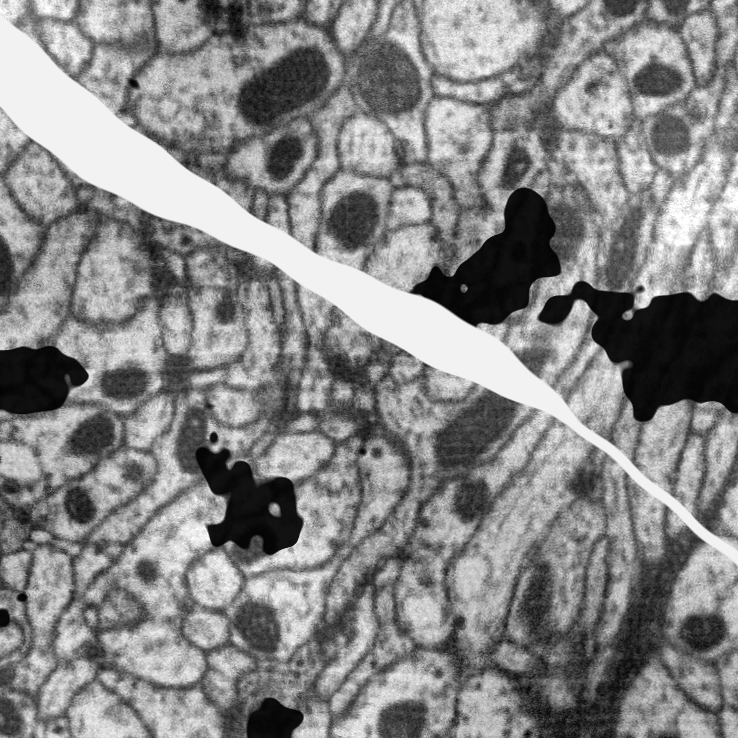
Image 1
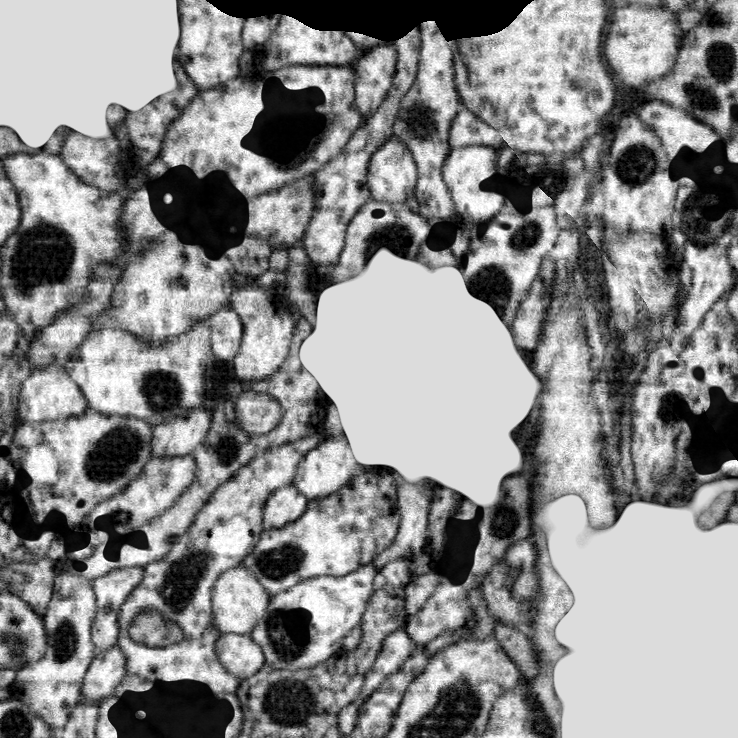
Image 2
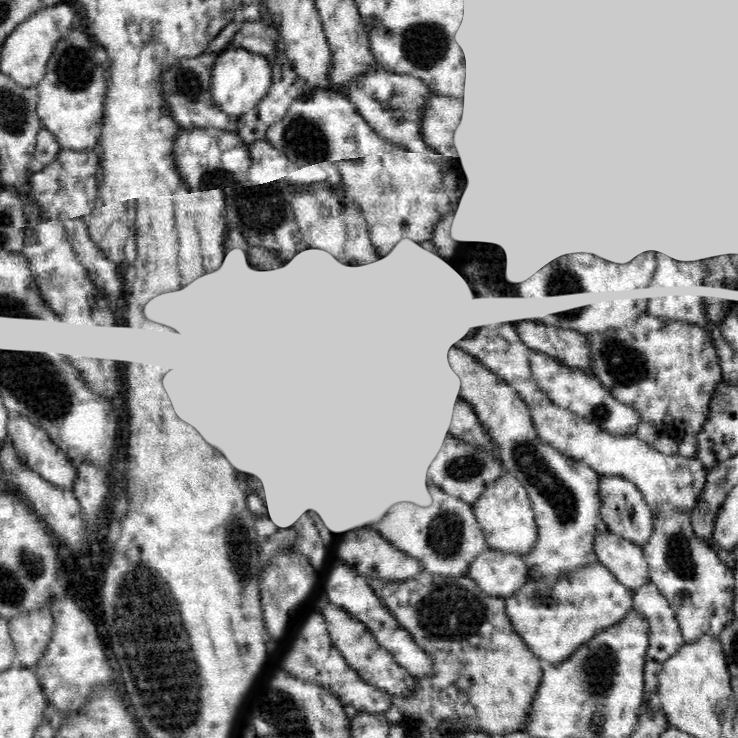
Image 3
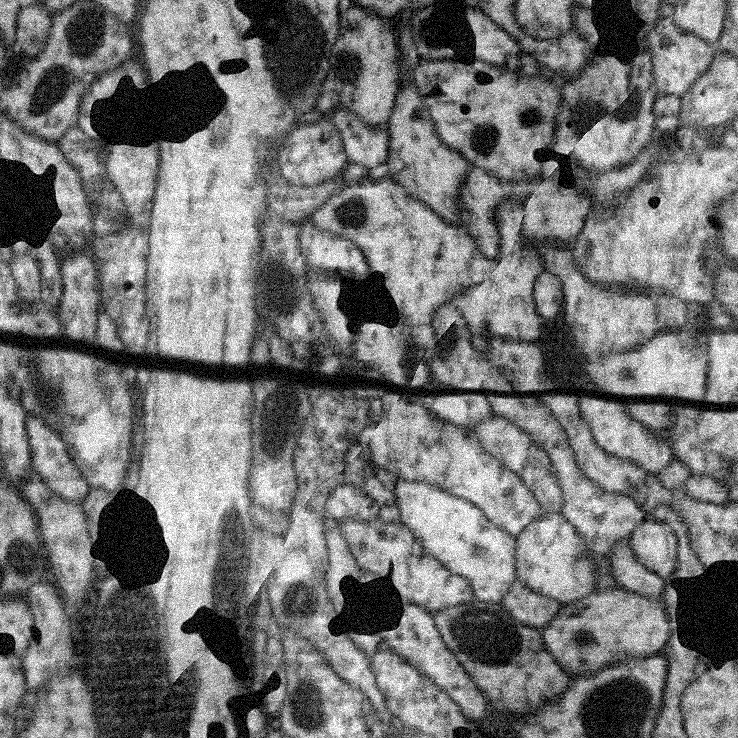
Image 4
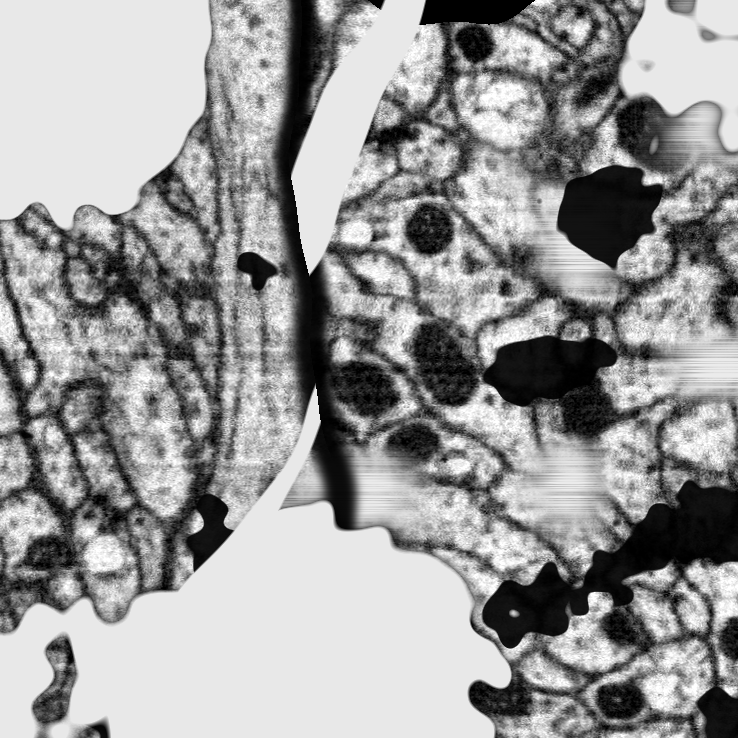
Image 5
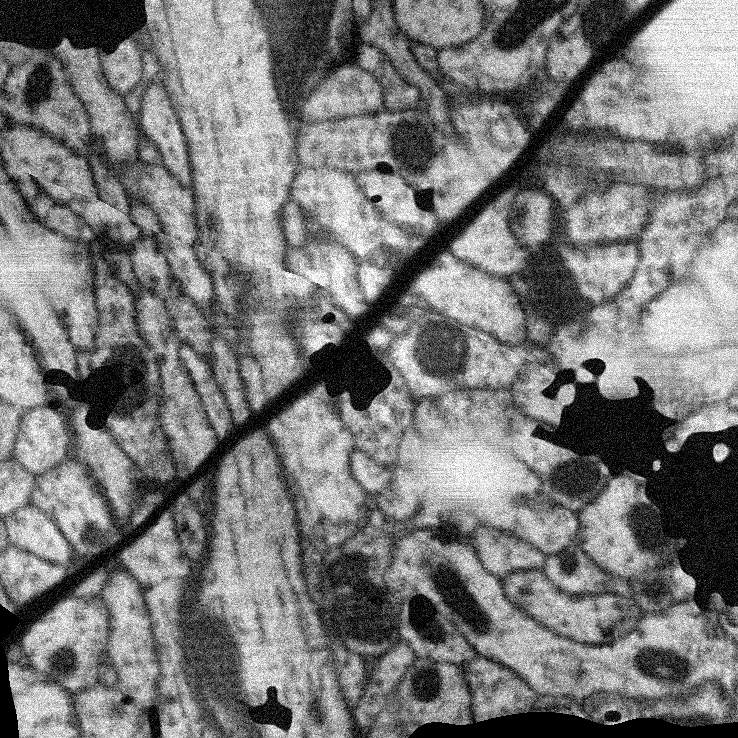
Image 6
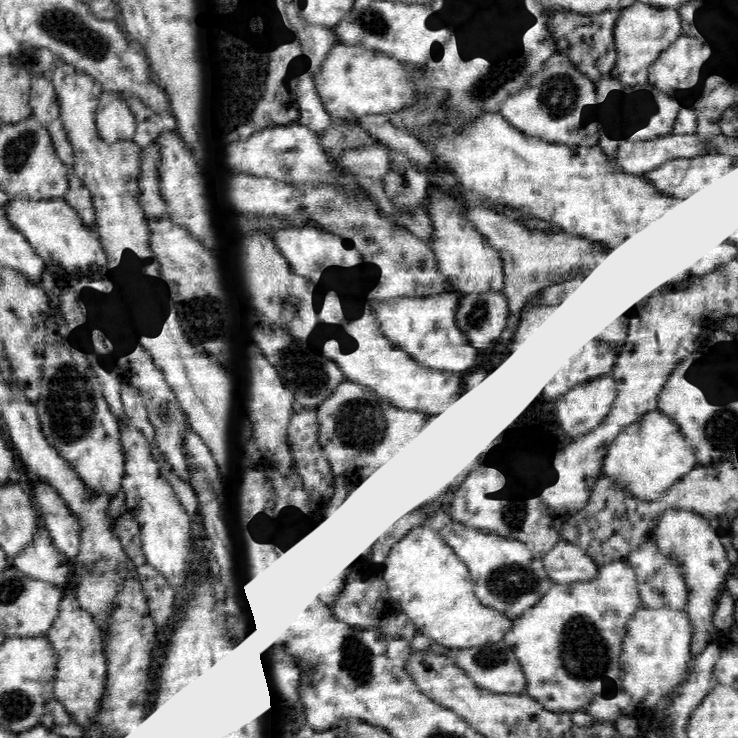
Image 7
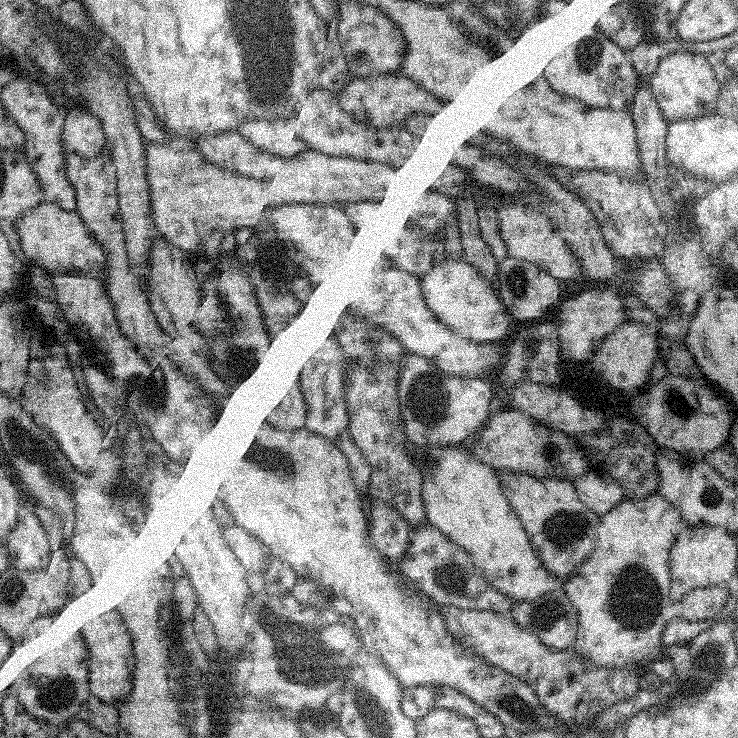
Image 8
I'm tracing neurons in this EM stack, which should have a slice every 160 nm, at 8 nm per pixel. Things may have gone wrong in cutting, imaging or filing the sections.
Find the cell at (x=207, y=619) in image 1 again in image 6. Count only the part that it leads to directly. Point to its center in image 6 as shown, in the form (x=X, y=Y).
(x=572, y=571)

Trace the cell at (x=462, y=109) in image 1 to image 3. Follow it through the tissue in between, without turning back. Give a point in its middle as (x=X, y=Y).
(x=241, y=79)

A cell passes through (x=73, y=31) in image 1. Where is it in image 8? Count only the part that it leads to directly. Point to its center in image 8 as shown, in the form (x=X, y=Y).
(x=685, y=86)

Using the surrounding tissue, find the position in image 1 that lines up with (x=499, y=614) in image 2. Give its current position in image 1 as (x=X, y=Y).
(x=461, y=596)

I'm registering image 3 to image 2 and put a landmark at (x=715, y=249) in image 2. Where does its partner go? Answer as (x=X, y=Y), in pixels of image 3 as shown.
(x=1, y=154)

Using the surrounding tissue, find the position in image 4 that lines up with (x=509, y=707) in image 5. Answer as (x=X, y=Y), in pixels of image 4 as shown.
(x=492, y=640)

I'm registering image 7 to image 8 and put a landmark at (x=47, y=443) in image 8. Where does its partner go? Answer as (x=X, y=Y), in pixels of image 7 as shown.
(x=68, y=448)

